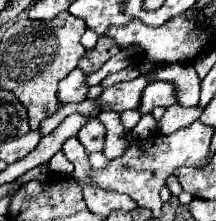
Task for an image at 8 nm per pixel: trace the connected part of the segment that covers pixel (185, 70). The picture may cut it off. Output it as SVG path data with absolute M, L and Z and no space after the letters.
M186 62L182 64L162 64L158 70L150 72L148 76L156 80L172 80L178 84L178 102L182 106L196 106L200 100L200 78L192 66Z

